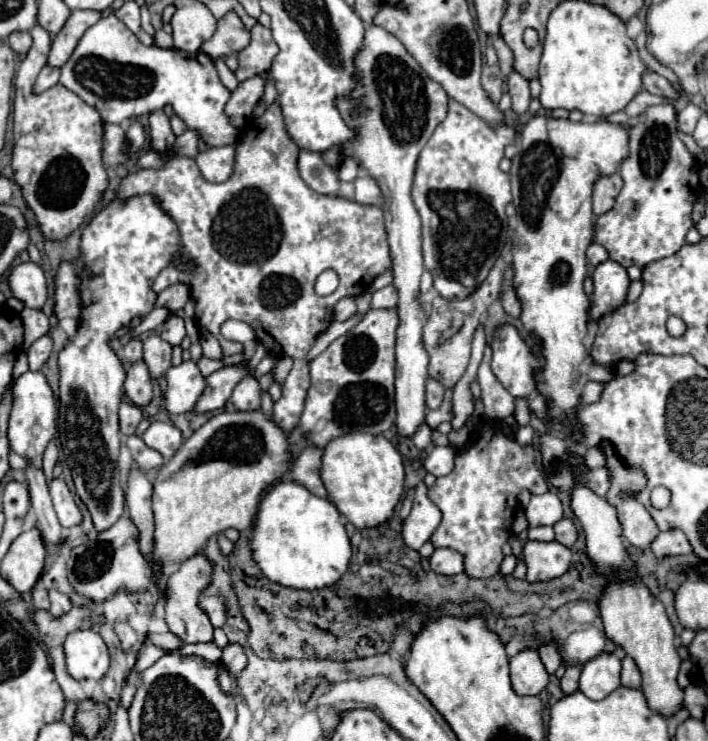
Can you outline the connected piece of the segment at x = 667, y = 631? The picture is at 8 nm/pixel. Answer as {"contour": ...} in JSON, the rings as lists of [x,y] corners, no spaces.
{"contour":[[[626,581],[626,585],[610,585],[610,589],[602,593],[602,601],[598,605],[600,605],[600,615],[604,621],[608,639],[620,645],[634,659],[634,663],[638,665],[642,673],[642,693],[648,701],[648,707],[660,713],[662,717],[672,717],[674,713],[678,713],[684,705],[684,691],[678,687],[678,681],[676,681],[680,671],[680,657],[674,645],[674,627],[664,611],[664,605],[648,591],[646,585],[642,585],[642,581]]]}

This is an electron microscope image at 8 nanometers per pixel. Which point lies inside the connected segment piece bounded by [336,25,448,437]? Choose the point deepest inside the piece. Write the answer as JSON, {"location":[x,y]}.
{"location":[403,107]}

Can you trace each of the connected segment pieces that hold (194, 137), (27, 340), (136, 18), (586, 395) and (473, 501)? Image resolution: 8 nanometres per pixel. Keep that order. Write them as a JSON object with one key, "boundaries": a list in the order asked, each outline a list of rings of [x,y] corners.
{"boundaries":[[[[188,129],[184,135],[176,137],[174,153],[186,155],[186,157],[194,157],[198,153],[198,133],[192,131],[192,129]]],[[[22,309],[22,321],[24,321],[24,343],[22,351],[26,353],[28,347],[42,335],[48,333],[48,317],[38,309]]],[[[126,1],[118,11],[118,17],[128,25],[128,29],[134,33],[134,35],[138,35],[138,39],[144,43],[144,45],[152,45],[154,41],[152,41],[152,37],[142,29],[142,25],[140,25],[140,5],[136,3],[136,1]]],[[[588,381],[588,383],[586,383],[586,387],[584,387],[584,391],[580,393],[580,403],[578,403],[578,407],[576,407],[576,409],[580,409],[580,407],[586,407],[586,405],[590,405],[590,403],[598,401],[598,397],[600,397],[602,389],[604,389],[604,385],[602,385],[602,383]]],[[[492,423],[480,427],[474,443],[466,451],[458,451],[454,471],[446,477],[438,477],[428,489],[430,501],[442,511],[442,521],[430,537],[432,545],[458,551],[464,557],[464,573],[468,577],[494,577],[504,559],[502,545],[510,537],[516,495],[522,489],[530,493],[548,491],[548,483],[534,463],[534,447],[520,447],[518,441],[508,439]]]]}

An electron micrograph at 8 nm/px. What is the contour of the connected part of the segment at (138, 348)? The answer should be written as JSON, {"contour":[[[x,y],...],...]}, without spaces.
{"contour":[[[136,337],[124,345],[124,363],[142,359],[142,341]]]}

